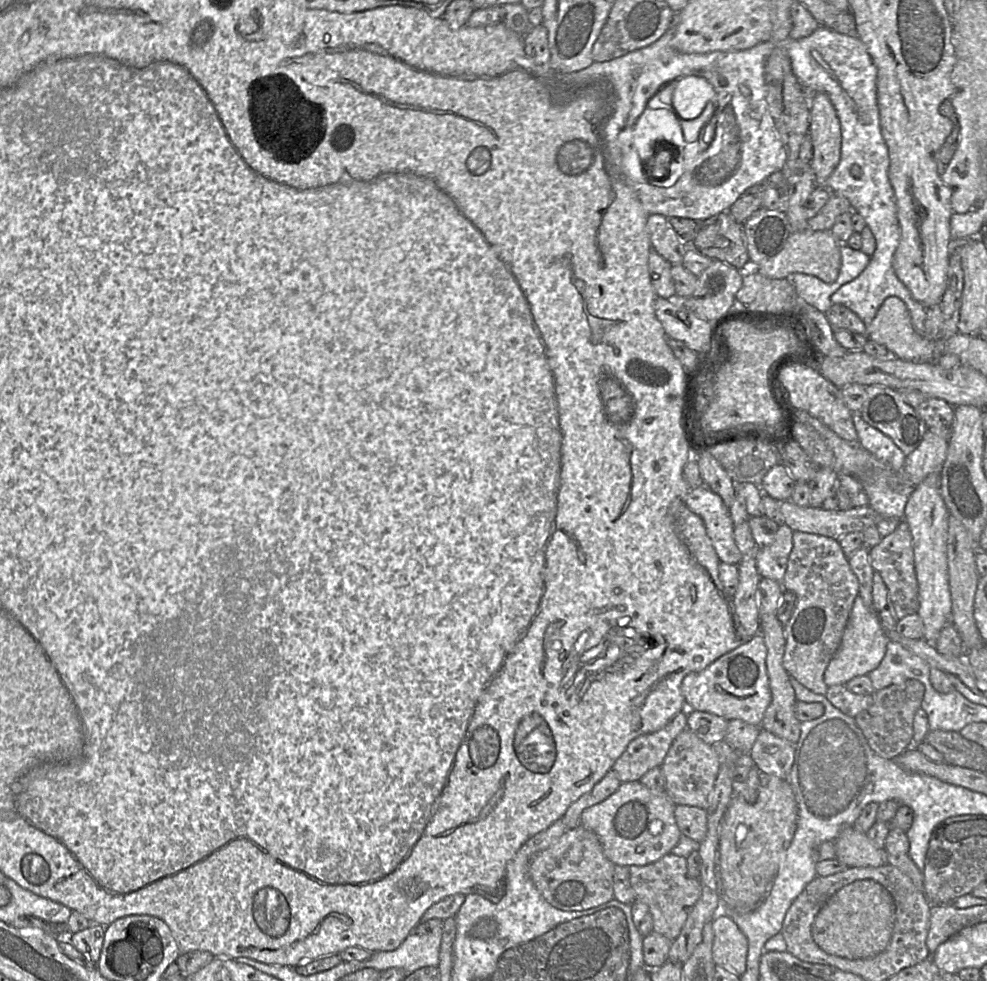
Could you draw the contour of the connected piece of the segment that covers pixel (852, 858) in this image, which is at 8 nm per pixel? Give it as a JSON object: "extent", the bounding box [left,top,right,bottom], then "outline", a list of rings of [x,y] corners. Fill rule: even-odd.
{"extent":[834,826,888,868],"outline":[[[853,826],[843,829],[835,838],[834,845],[835,859],[848,868],[879,867],[888,863],[886,850],[875,847],[866,833]]]}

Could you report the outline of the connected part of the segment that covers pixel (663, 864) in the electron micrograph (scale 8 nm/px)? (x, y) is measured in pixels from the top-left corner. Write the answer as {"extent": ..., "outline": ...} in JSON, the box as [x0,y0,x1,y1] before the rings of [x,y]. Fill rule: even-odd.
{"extent":[629,854,700,940],"outline":[[[667,854],[644,866],[629,866],[629,871],[636,902],[646,904],[651,912],[653,932],[674,940],[700,896],[699,880],[688,876],[686,858]]]}

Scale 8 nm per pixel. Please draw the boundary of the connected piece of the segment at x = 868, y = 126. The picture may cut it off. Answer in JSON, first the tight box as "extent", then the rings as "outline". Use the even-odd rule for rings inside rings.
{"extent":[780,27,926,337],"outline":[[[819,27],[810,36],[780,43],[791,60],[792,71],[809,93],[825,93],[830,98],[841,126],[840,161],[824,186],[830,192],[847,198],[852,211],[860,214],[870,227],[876,249],[865,270],[842,285],[832,296],[832,304],[842,304],[869,325],[888,297],[898,297],[907,306],[913,328],[926,337],[926,308],[915,300],[910,290],[897,277],[893,256],[900,242],[900,226],[893,188],[889,180],[890,157],[880,125],[877,102],[877,69],[859,37],[850,37]]]}

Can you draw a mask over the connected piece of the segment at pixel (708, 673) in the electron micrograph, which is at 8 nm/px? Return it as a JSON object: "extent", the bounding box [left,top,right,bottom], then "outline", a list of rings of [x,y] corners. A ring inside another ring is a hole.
{"extent":[681,635,771,725],"outline":[[[761,635],[726,652],[705,669],[691,672],[681,683],[686,706],[709,712],[726,720],[739,719],[761,725],[764,712],[771,702],[771,691],[766,670],[767,649]]]}

